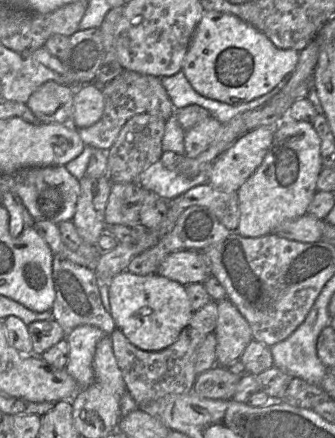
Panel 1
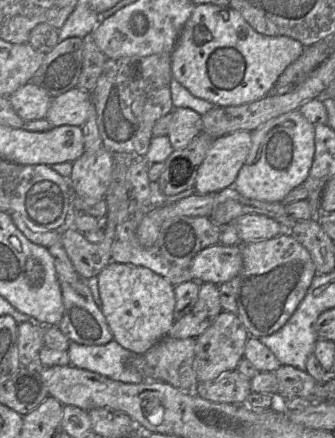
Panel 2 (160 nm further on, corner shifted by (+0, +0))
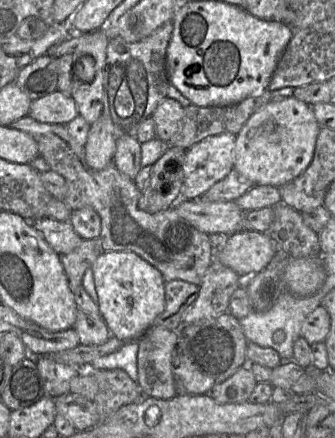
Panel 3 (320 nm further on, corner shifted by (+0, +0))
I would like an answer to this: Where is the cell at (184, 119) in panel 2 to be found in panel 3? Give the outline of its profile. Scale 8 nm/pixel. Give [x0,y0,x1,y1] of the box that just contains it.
[151,99,185,143]

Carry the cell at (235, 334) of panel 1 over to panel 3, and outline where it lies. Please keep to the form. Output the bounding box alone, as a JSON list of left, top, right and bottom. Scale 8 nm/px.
[172,312,248,395]

